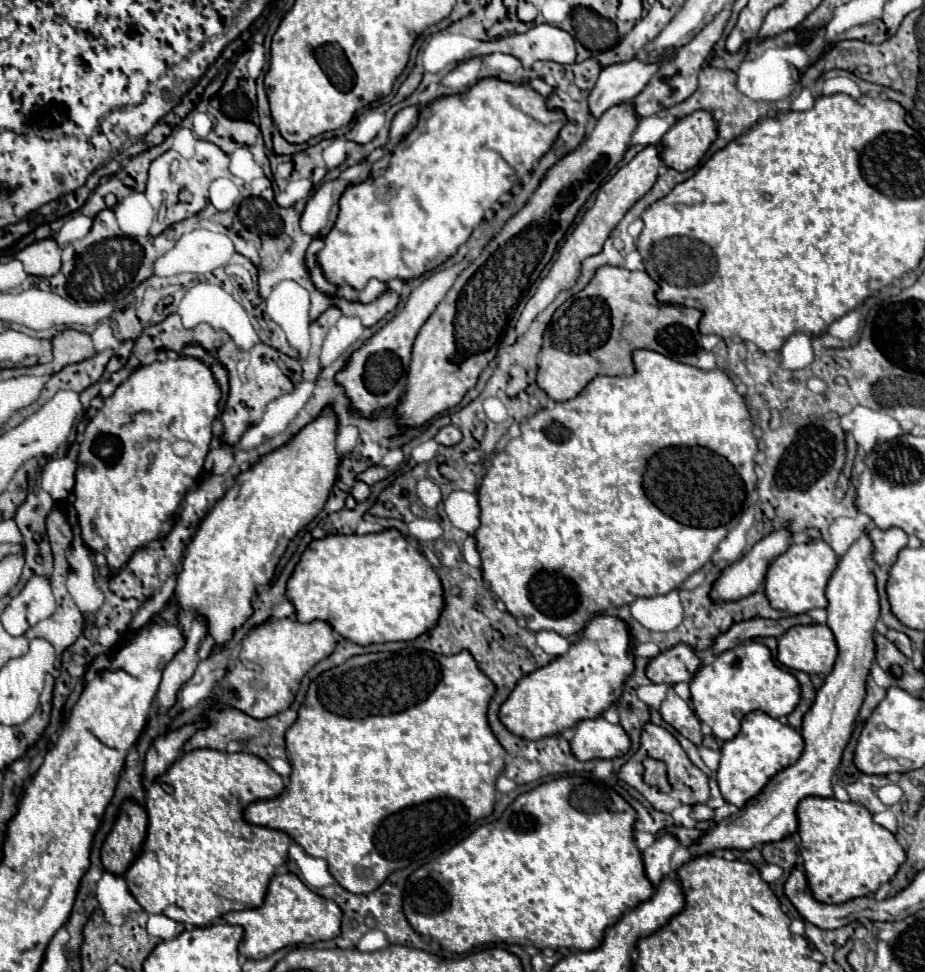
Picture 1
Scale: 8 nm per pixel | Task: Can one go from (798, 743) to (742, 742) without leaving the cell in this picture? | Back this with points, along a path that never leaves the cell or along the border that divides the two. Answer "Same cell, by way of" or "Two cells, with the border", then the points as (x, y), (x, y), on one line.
Same cell, by way of (765, 744), (746, 746)

